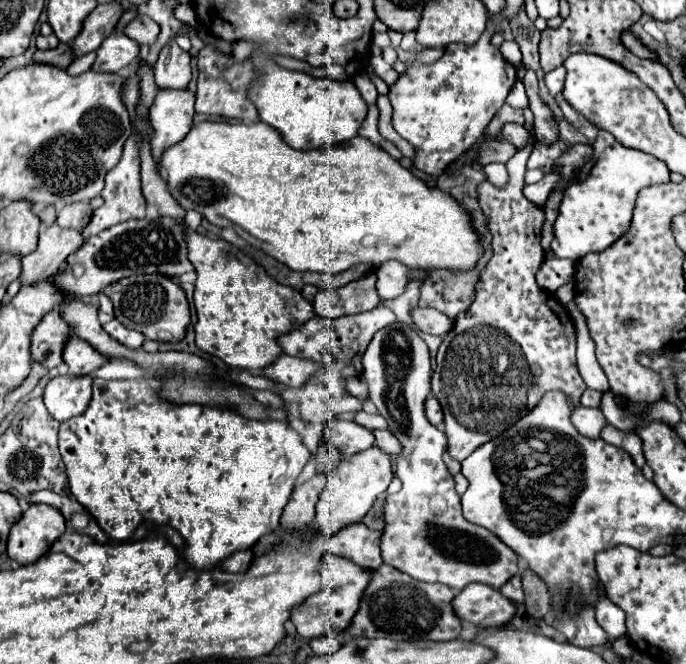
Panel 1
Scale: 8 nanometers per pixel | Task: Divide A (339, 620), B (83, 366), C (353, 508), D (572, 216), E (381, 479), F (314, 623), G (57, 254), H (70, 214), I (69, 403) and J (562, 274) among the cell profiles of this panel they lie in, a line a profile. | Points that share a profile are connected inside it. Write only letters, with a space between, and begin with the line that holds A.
A F
B
C E
D
G
H
I
J

